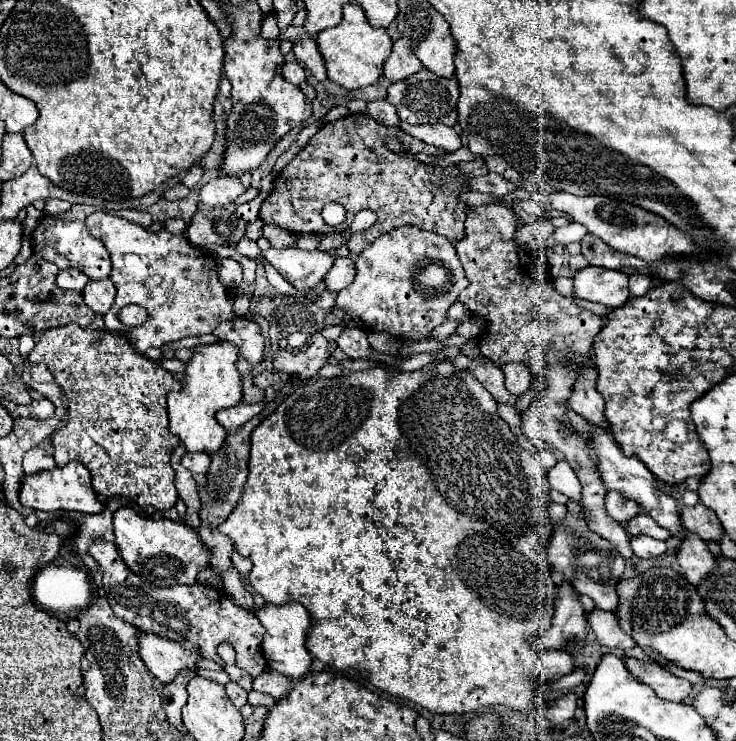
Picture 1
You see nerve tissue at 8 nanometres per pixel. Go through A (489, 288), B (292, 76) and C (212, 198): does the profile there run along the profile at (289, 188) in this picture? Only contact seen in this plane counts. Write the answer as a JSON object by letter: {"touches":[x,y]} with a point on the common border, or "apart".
{"A":{"touches":[464,227]},"B":"apart","C":"apart"}

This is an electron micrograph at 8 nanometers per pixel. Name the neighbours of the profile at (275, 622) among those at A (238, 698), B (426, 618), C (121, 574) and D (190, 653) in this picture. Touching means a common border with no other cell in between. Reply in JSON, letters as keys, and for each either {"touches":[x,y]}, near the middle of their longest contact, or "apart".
{"A":"apart","B":{"touches":[308,615]},"C":{"touches":[262,639]},"D":"apart"}

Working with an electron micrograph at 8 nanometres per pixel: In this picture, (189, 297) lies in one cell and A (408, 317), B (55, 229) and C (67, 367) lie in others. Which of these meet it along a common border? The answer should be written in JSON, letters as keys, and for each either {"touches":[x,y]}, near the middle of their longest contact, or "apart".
{"A":"apart","B":{"touches":[99,239]},"C":{"touches":[125,338]}}

